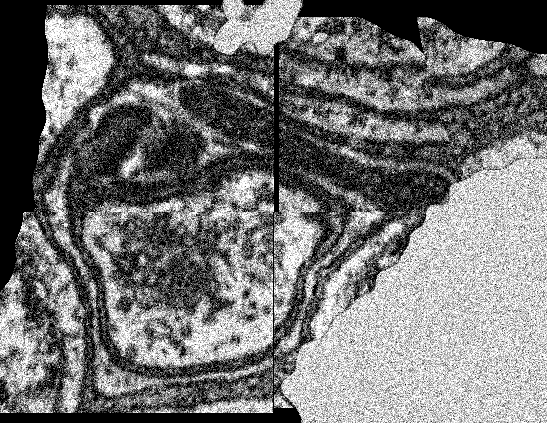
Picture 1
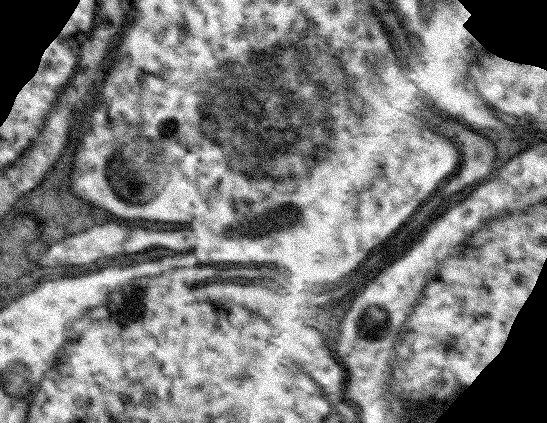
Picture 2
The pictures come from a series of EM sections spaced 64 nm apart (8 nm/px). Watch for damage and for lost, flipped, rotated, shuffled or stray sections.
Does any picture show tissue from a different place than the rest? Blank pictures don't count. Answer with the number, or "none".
none

